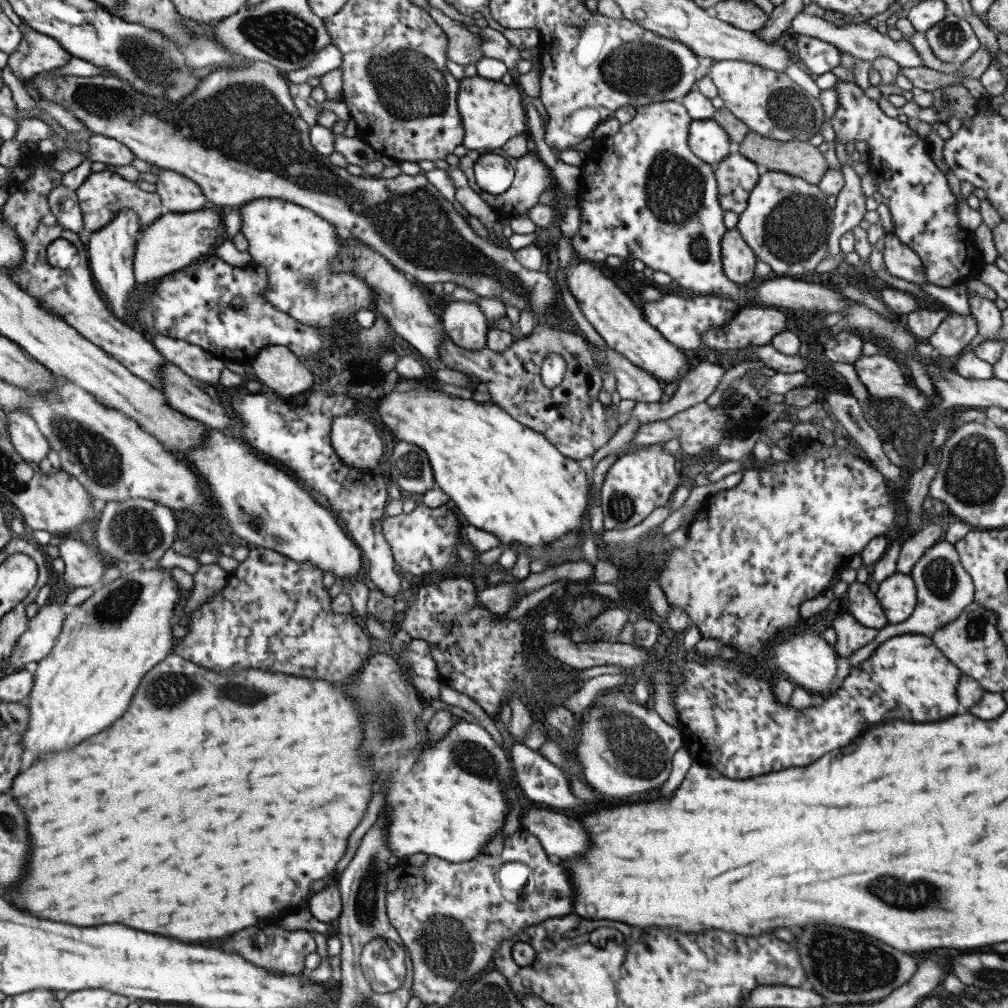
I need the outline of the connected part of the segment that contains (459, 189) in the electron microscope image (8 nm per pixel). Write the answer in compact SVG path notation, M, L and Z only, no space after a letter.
M448 167L455 186L456 203L465 215L478 218L483 225L494 224L499 220L495 210L473 188L470 188L466 175L460 169Z

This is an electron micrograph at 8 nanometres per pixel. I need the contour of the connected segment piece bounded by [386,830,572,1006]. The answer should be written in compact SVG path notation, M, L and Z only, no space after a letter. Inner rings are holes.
M498 830L486 842L486 850L472 860L455 863L429 856L422 867L396 864L387 872L386 908L414 967L411 996L418 996L423 1006L448 1006L464 980L491 966L490 960L502 942L523 928L570 914L572 884L564 866L548 860L534 834L518 830L510 838ZM505 862L524 862L534 872L535 890L531 898L524 900L526 908L504 900L500 894L496 872Z

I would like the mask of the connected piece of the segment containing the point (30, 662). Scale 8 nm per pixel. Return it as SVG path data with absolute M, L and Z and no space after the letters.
M56 603L39 607L38 615L29 620L28 630L15 644L6 672L32 667L50 654L57 636L62 631L69 609Z

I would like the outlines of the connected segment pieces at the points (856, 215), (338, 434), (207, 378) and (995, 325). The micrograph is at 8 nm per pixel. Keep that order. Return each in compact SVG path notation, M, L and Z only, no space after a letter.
M842 165L843 179L845 180L842 190L837 194L833 208L832 231L827 242L827 258L834 258L840 254L839 245L841 236L854 227L858 227L864 220L865 196L860 187L860 176L850 167Z
M355 414L335 416L331 422L331 445L338 458L354 469L372 470L384 452L386 428Z
M161 331L152 335L150 340L162 357L178 366L184 374L206 383L219 382L226 362L210 355L201 346L170 338L169 335L161 334Z
M968 296L971 315L977 319L978 334L995 340L998 330L1002 326L1001 310L996 307L994 300L988 300L985 296Z

